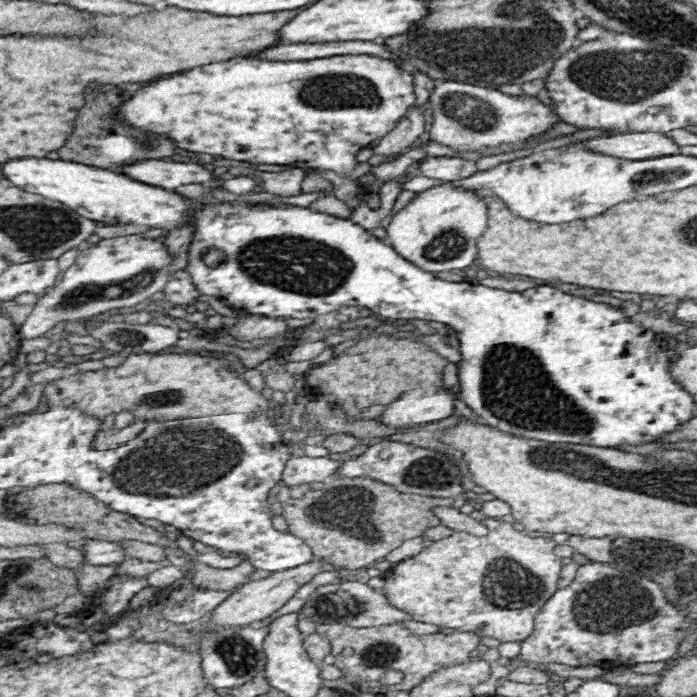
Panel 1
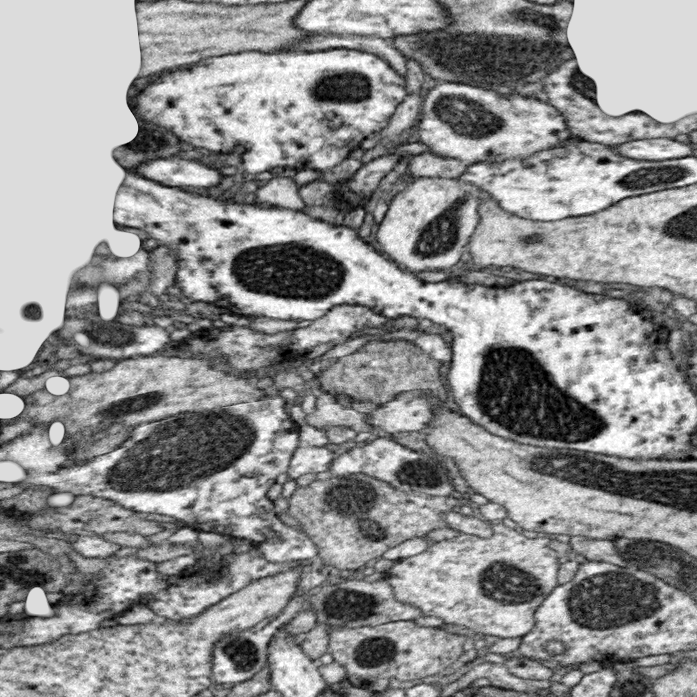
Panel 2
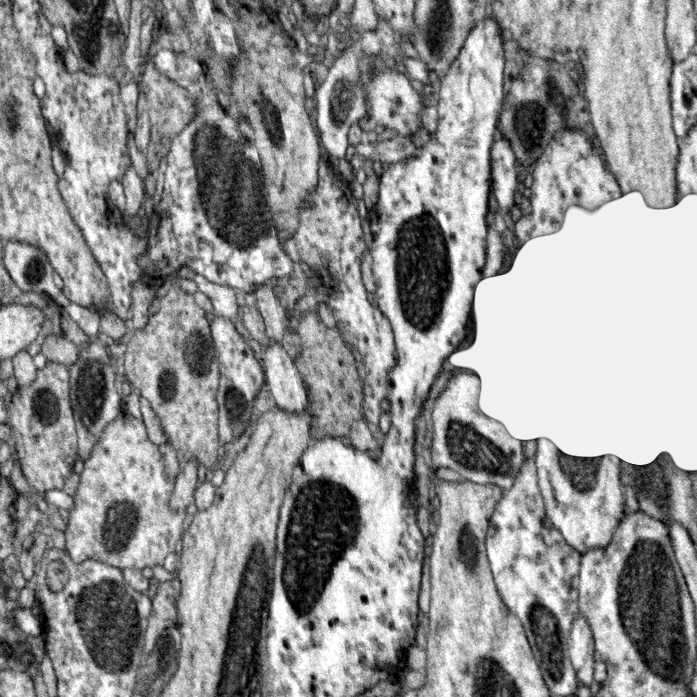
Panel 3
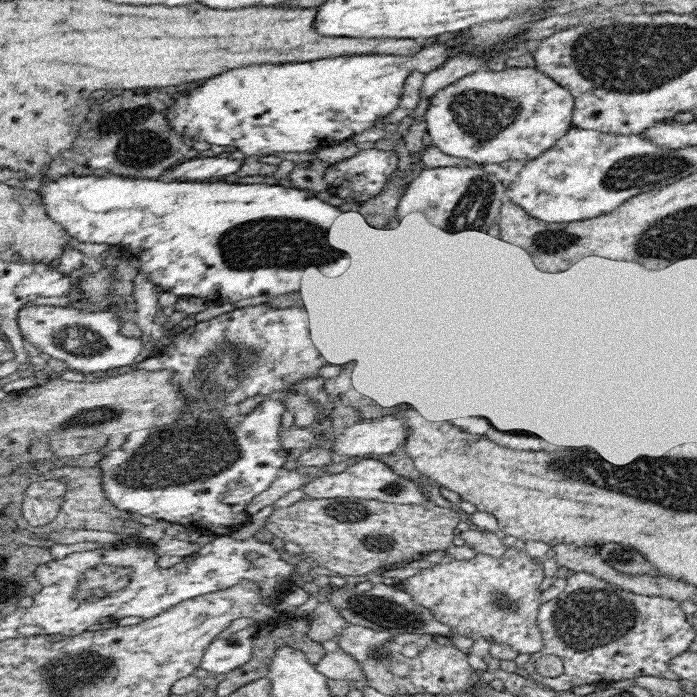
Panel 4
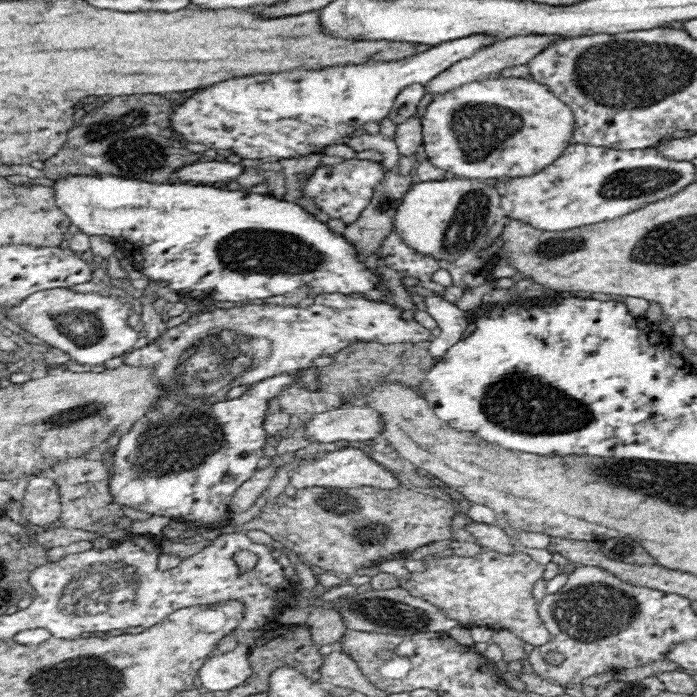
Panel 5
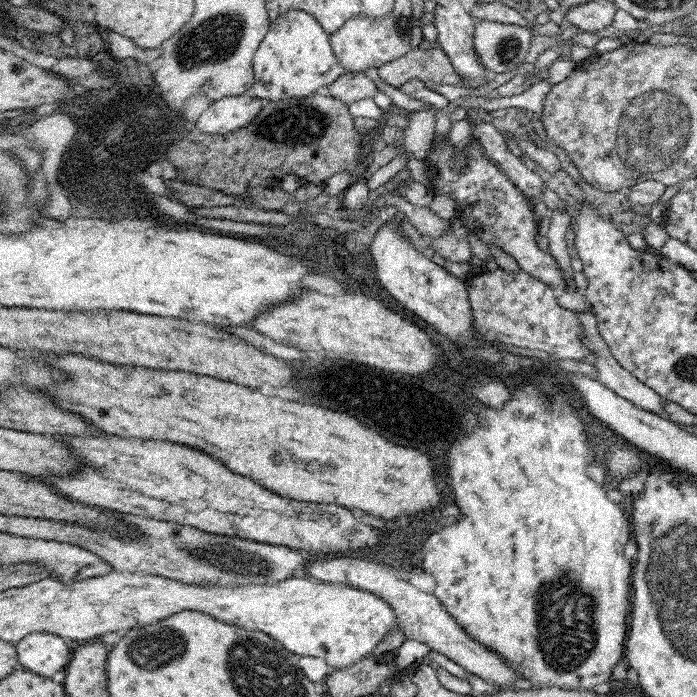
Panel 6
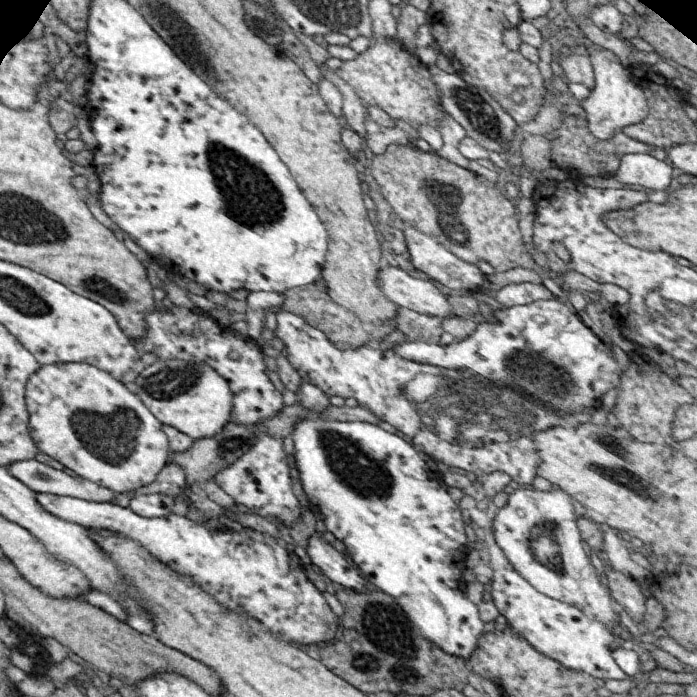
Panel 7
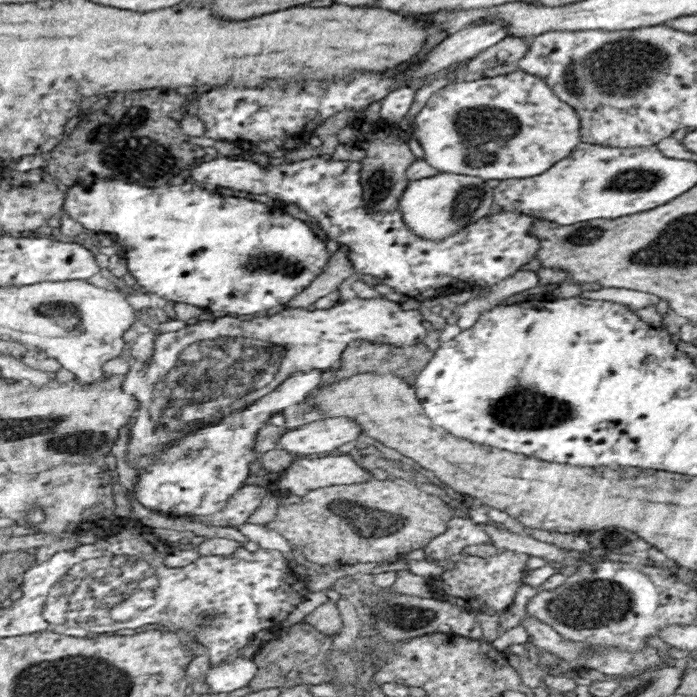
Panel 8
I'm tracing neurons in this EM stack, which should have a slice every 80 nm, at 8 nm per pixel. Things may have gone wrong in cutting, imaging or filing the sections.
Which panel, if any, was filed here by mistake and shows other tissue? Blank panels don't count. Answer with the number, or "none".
6

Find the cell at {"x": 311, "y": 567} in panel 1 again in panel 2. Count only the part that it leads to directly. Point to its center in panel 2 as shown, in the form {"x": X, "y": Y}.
{"x": 86, "y": 687}

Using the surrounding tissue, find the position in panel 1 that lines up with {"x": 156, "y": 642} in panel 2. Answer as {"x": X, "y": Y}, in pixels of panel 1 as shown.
{"x": 150, "y": 652}

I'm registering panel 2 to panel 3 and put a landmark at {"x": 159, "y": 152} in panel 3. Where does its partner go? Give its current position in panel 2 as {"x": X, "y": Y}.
{"x": 138, "y": 521}

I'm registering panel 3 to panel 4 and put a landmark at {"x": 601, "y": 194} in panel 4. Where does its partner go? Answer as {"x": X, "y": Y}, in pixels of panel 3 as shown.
{"x": 521, "y": 601}

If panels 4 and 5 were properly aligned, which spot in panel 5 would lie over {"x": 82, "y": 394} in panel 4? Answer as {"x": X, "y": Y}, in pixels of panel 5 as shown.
{"x": 88, "y": 384}

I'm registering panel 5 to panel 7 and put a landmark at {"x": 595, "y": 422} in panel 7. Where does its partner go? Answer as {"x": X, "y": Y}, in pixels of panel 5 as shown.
{"x": 108, "y": 443}

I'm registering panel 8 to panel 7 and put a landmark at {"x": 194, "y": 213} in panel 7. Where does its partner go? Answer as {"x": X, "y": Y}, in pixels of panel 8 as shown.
{"x": 554, "y": 355}

